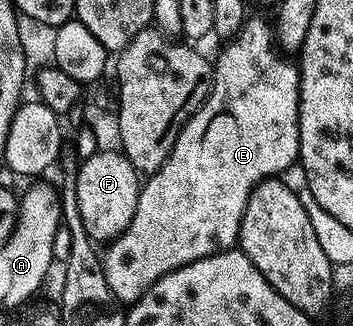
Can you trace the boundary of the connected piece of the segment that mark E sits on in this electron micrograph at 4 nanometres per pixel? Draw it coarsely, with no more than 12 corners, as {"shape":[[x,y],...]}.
{"shape":[[248,17],[101,258],[133,304],[230,250],[297,162],[297,66]]}

